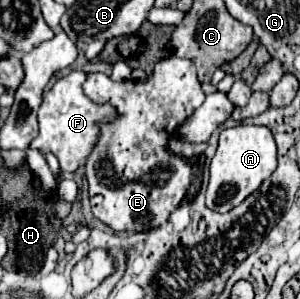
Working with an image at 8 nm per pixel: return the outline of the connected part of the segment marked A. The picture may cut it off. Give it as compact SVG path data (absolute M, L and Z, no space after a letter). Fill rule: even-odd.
M236 125L220 133L216 155L210 163L210 181L206 191L206 207L218 213L226 213L240 205L250 193L254 193L264 179L276 169L276 143L268 127Z

